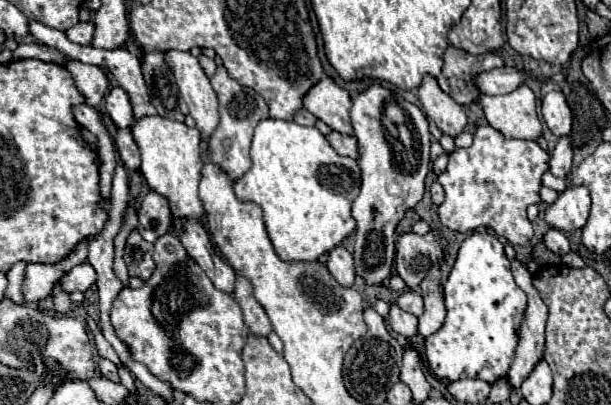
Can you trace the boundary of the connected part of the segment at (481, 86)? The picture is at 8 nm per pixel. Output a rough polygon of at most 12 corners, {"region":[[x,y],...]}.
{"region":[[502,67],[476,75],[484,95],[506,95],[522,85],[526,75]]}

